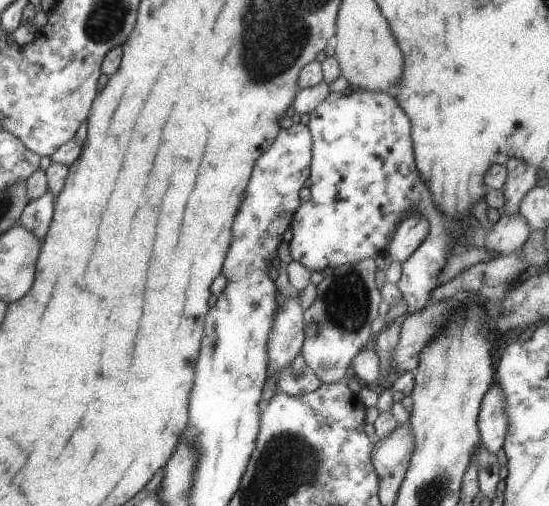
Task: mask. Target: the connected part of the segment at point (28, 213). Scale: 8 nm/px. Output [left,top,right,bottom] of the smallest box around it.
[17,190,54,240]

